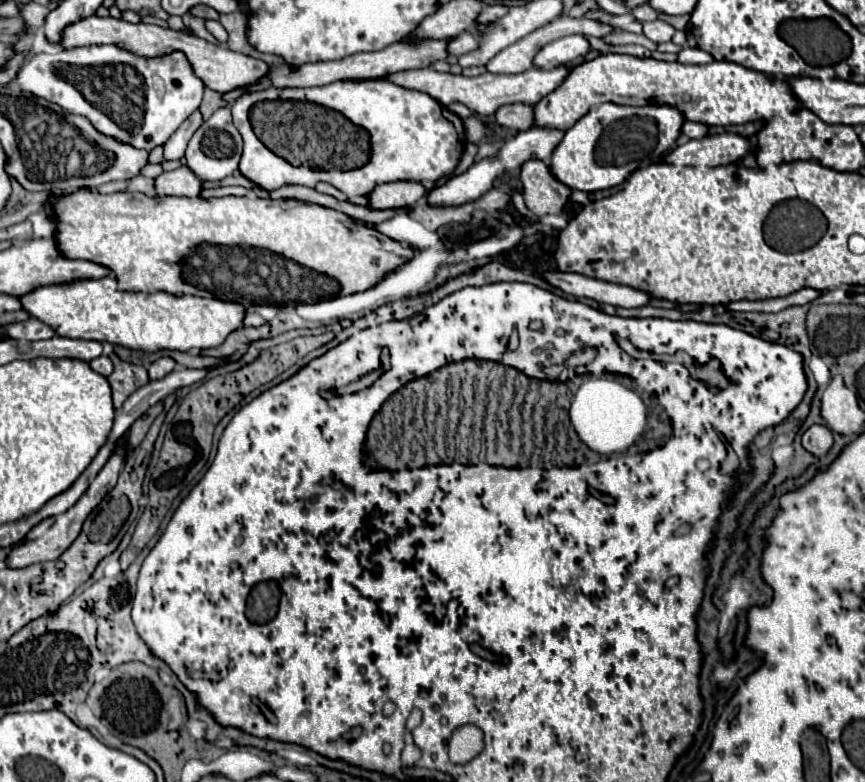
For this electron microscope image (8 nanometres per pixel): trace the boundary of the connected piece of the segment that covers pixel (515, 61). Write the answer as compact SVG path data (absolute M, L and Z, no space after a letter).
M559 16L555 22L543 26L543 28L539 28L539 30L527 34L527 36L521 38L519 42L515 42L515 44L511 44L511 46L503 48L499 54L495 54L495 56L487 62L485 68L487 68L491 74L521 74L521 72L525 72L525 70L529 70L529 68L533 66L535 54L537 54L545 44L549 44L549 42L553 42L553 40L557 40L557 38L563 38L563 36L569 36L569 34L585 34L585 36L605 38L607 34L613 34L613 32L615 32L613 26L603 24L603 22L599 22L599 20L591 20L591 18L585 18L585 16L581 16L581 18Z

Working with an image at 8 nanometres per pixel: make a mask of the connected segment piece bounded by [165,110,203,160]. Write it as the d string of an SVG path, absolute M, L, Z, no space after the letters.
M195 110L177 130L175 134L167 140L165 144L165 158L167 160L179 160L185 154L185 148L191 140L191 136L195 134L195 130L203 124L203 116L199 110Z

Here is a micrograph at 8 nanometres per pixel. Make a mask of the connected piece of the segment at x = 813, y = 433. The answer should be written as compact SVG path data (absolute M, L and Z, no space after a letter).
M813 424L811 428L807 428L801 436L801 442L803 442L803 448L815 456L821 456L825 454L831 444L833 444L833 436L831 436L831 430L827 426L821 426L821 424Z

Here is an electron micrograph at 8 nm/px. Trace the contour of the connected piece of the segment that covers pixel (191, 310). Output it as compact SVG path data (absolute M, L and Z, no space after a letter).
M115 276L93 280L75 280L67 284L39 286L33 292L19 296L23 310L51 326L55 334L67 338L83 338L97 342L121 344L133 350L183 350L219 346L225 336L241 326L245 308L233 302L199 296L173 296L167 292L121 292L115 286Z

